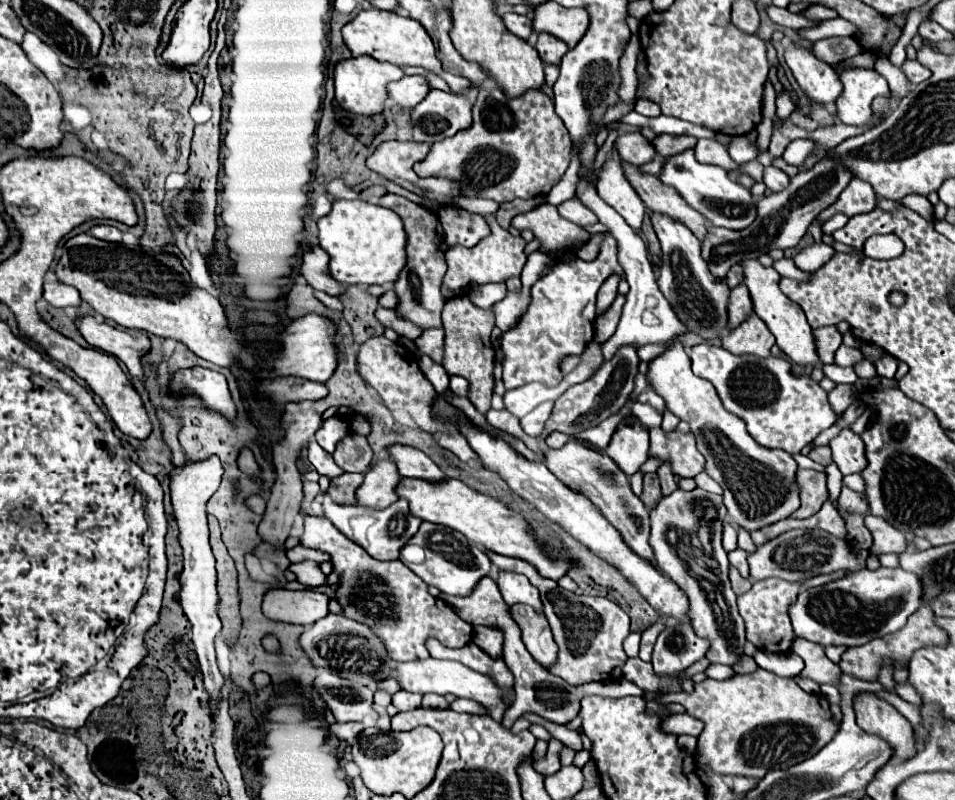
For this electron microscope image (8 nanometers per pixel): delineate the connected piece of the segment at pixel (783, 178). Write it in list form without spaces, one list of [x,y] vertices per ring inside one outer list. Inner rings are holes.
[[[766,167],[764,175],[762,175],[762,181],[766,183],[766,187],[770,191],[782,191],[784,187],[790,185],[790,177],[784,171],[780,171],[778,167]]]

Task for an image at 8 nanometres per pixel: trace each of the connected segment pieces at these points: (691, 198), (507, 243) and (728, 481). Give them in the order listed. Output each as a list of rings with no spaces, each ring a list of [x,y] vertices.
[[[684,151],[666,159],[660,181],[664,185],[676,187],[676,191],[686,199],[686,203],[694,207],[698,213],[702,213],[716,227],[742,231],[756,219],[756,203],[752,199],[752,193],[734,179],[730,179],[724,169],[698,163],[694,151]]]
[[[486,215],[486,223],[490,225],[490,235],[478,243],[478,247],[474,249],[466,249],[462,245],[454,245],[446,251],[446,265],[448,271],[442,279],[442,291],[444,291],[444,299],[452,299],[452,297],[460,297],[462,291],[476,283],[476,285],[484,285],[484,283],[500,283],[506,281],[514,275],[522,273],[522,267],[526,263],[526,241],[522,237],[514,237],[510,235],[506,229],[502,229],[496,223],[494,215]]]
[[[672,341],[672,347],[656,357],[648,369],[648,381],[652,389],[664,397],[666,407],[690,423],[696,435],[698,451],[706,459],[706,473],[724,489],[724,505],[728,509],[728,521],[734,527],[742,527],[748,533],[786,519],[800,507],[800,487],[796,483],[796,461],[792,455],[780,449],[766,449],[758,445],[746,431],[746,423],[724,411],[720,397],[712,383],[696,377],[690,369],[690,357],[680,341]]]

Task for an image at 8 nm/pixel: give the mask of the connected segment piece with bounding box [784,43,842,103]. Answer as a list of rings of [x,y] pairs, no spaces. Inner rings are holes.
[[[792,43],[784,53],[786,65],[790,67],[798,85],[816,101],[816,103],[830,103],[836,101],[842,83],[838,73],[828,63],[820,61],[810,49]]]

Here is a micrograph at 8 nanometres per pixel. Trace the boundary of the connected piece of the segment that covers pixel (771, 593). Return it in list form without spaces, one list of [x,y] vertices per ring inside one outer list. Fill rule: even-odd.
[[[762,579],[762,581],[756,581],[750,591],[738,597],[738,613],[742,615],[746,625],[746,639],[754,647],[762,651],[772,651],[772,653],[790,651],[796,635],[790,625],[788,607],[796,601],[798,593],[800,593],[800,583],[790,583],[784,579]]]

